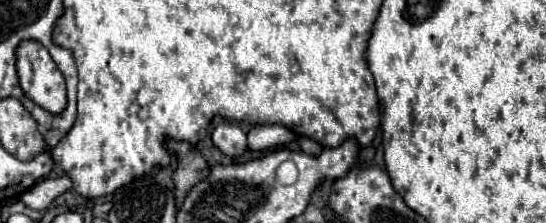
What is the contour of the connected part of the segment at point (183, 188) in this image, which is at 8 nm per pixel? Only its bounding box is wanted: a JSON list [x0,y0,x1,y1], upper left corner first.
[168,142,208,206]

